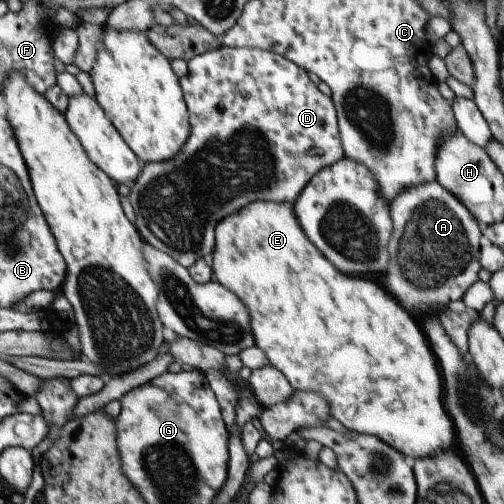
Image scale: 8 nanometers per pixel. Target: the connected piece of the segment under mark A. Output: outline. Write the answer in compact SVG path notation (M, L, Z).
M436 179L430 182L425 182L420 185L409 186L408 189L402 189L397 197L393 198L389 206L389 215L393 222L393 229L389 240L389 253L390 258L386 272L382 274L384 284L388 288L388 292L410 313L413 314L417 311L426 312L428 316L438 315L442 310L448 308L448 304L452 300L462 299L466 291L479 280L478 272L480 272L480 244L481 242L481 229L482 226L477 221L477 218L458 200L451 192L448 192Z

